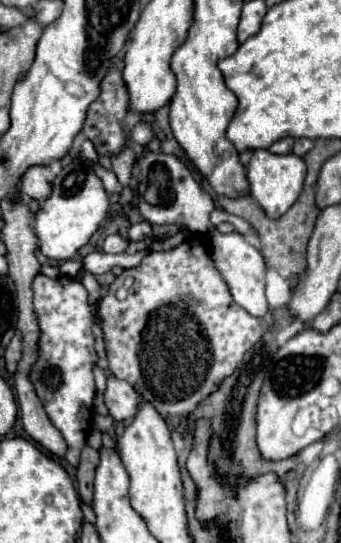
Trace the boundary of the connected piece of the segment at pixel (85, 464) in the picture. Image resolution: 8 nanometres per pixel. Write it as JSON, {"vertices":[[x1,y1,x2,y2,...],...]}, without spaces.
{"vertices":[[86,446,82,450,82,458,78,464,78,494,82,502,92,506,92,482,94,482,94,472,100,462,100,452]]}

